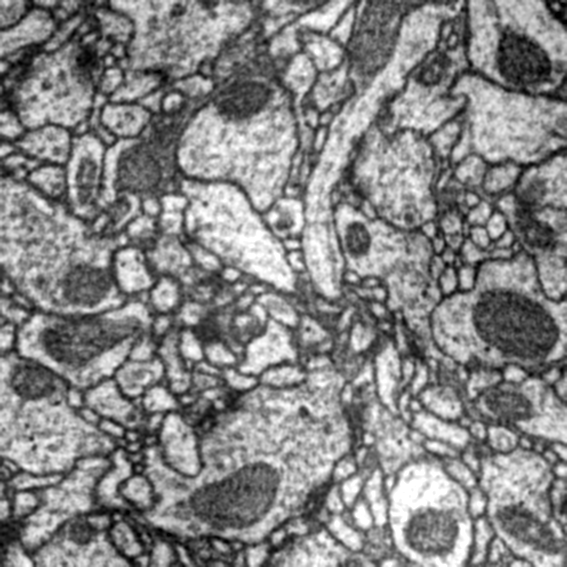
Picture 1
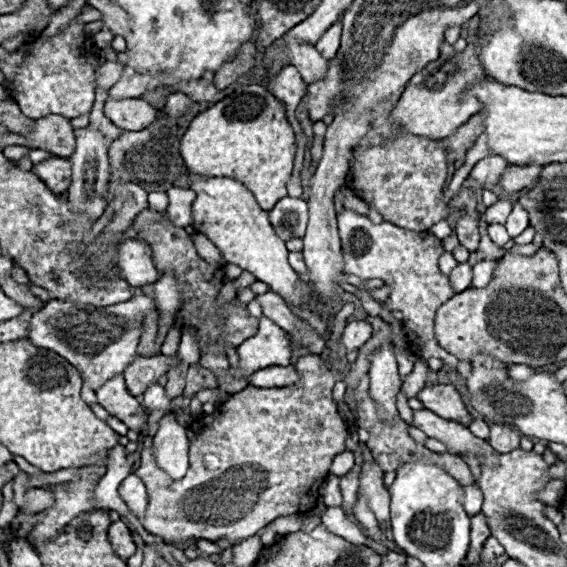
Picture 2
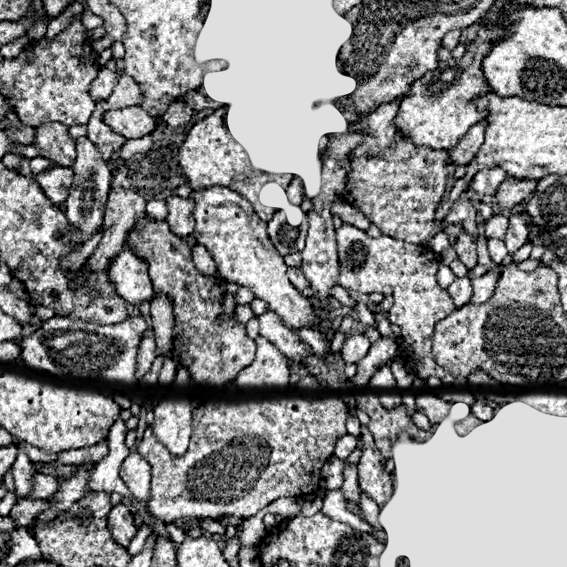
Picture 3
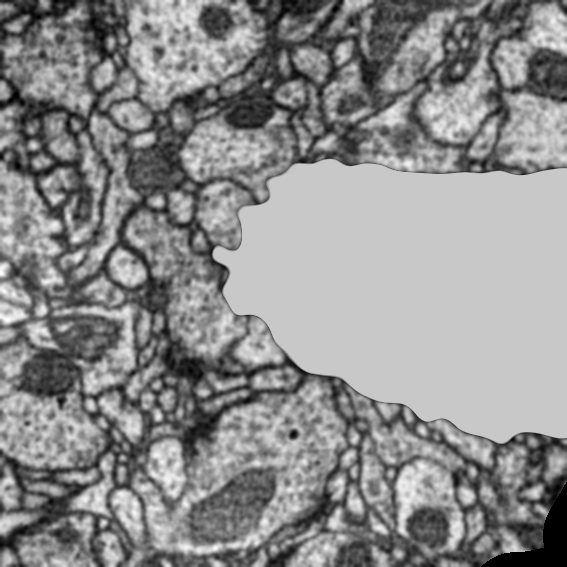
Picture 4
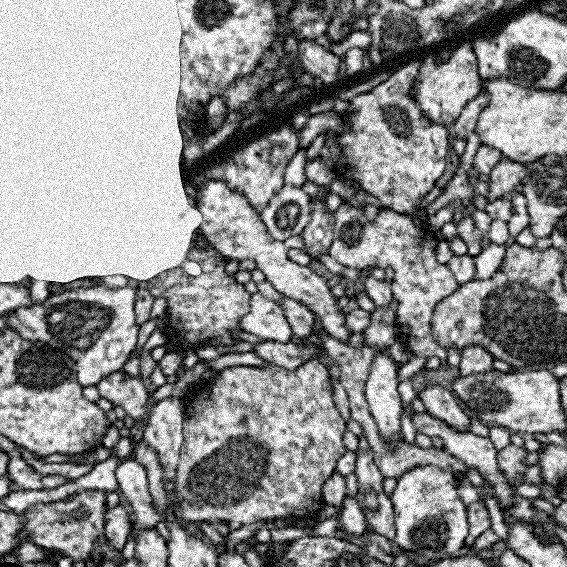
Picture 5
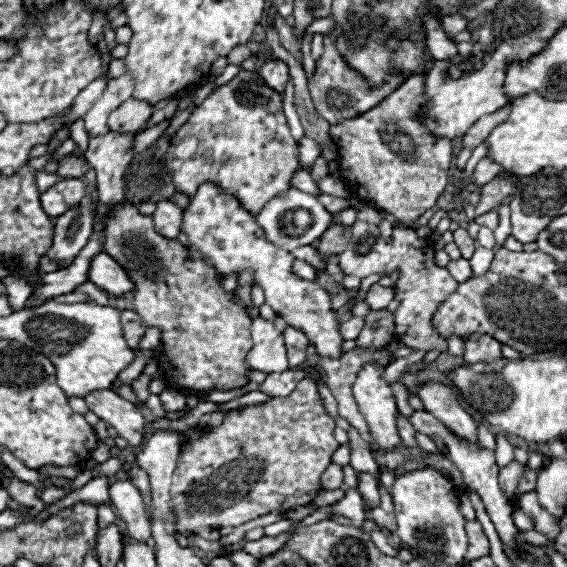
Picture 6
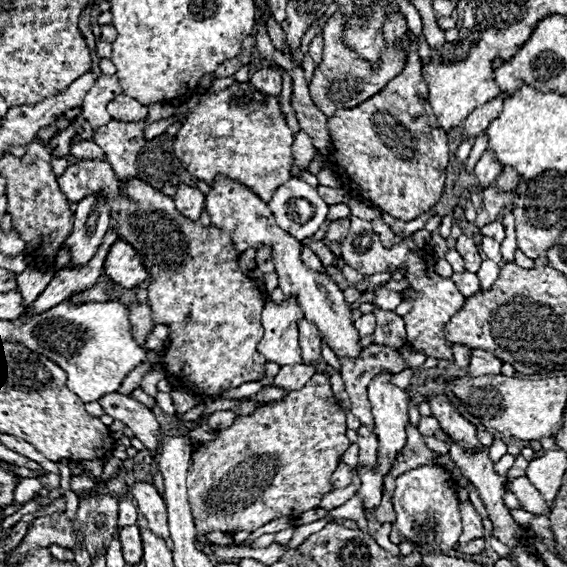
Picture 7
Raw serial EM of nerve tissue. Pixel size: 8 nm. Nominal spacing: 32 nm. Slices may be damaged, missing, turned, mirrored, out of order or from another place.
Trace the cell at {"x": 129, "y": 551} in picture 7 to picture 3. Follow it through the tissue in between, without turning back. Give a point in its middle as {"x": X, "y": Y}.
{"x": 123, "y": 527}

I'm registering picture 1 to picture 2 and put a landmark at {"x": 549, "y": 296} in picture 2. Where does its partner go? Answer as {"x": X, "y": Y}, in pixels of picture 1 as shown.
{"x": 531, "y": 299}

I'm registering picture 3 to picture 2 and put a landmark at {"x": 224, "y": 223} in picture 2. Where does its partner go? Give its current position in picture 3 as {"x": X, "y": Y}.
{"x": 223, "y": 234}

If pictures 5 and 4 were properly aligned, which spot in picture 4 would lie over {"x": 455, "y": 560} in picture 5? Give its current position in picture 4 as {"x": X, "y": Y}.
{"x": 452, "y": 559}

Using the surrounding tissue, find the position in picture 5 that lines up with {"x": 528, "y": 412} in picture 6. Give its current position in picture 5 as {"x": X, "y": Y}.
{"x": 518, "y": 411}

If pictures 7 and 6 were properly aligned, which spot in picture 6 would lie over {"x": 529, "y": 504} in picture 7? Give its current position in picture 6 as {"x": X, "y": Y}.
{"x": 537, "y": 524}

